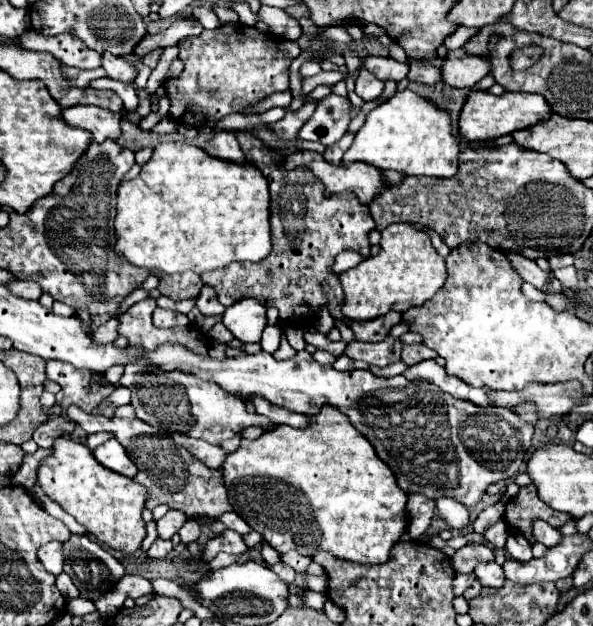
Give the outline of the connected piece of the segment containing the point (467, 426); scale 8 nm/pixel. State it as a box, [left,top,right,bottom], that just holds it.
[148,346,534,506]

